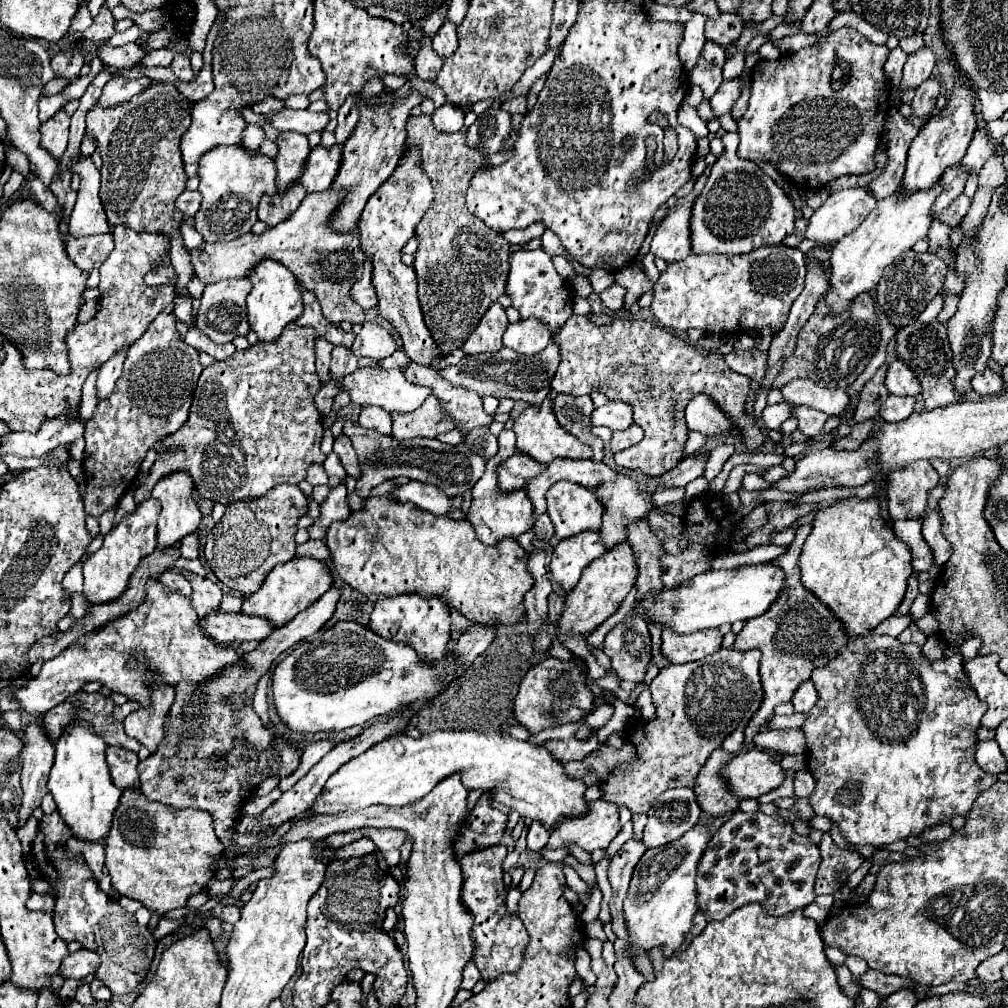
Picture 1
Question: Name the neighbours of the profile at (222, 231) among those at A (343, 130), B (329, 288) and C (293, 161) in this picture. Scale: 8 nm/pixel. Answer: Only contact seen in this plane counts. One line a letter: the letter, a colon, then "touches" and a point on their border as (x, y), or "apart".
A: apart
B: touches (227, 241)
C: touches (276, 176)

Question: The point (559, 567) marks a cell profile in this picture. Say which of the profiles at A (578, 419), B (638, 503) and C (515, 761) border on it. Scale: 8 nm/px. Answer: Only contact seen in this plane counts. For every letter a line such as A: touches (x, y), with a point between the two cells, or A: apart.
A: apart
B: touches (602, 541)
C: apart

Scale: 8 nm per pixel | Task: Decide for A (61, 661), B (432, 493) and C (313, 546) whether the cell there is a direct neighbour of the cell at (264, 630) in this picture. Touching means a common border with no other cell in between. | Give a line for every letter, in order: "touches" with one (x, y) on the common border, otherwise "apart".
A: touches (211, 636)
B: apart
C: apart

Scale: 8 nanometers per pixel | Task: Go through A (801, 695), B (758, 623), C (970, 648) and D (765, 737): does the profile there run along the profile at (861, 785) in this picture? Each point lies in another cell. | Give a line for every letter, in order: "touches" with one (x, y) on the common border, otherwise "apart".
A: touches (817, 695)
B: touches (829, 660)
C: touches (955, 653)
D: touches (805, 740)

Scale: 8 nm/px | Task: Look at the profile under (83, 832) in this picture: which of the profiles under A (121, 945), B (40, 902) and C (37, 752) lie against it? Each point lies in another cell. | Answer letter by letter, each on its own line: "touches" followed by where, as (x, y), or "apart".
A: touches (65, 822)
B: apart
C: touches (51, 768)

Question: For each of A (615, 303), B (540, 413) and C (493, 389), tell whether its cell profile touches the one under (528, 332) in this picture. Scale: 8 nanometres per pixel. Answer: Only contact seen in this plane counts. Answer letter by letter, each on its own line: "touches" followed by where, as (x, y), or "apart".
A: apart
B: apart
C: touches (524, 353)

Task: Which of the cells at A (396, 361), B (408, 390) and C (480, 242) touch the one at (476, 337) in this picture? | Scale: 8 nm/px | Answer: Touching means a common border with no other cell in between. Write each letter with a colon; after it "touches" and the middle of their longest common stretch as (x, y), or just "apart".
A: apart
B: apart
C: touches (477, 324)

